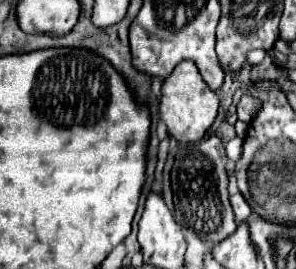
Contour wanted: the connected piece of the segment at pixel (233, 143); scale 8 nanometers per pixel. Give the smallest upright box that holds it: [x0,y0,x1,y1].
[225,138,243,162]

